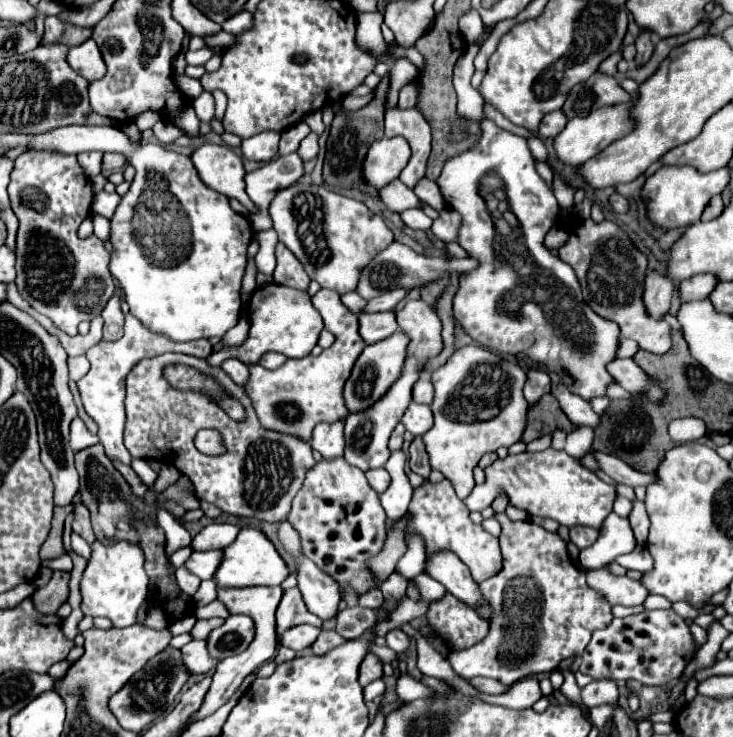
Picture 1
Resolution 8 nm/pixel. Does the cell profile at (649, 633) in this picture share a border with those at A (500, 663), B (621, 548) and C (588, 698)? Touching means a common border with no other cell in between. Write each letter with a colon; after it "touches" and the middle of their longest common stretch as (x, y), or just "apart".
A: touches (592, 635)
B: apart
C: touches (604, 678)

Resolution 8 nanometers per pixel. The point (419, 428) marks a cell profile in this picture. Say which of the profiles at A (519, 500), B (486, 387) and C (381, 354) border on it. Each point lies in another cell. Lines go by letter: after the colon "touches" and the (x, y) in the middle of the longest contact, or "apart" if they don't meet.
A: apart
B: touches (433, 420)
C: apart

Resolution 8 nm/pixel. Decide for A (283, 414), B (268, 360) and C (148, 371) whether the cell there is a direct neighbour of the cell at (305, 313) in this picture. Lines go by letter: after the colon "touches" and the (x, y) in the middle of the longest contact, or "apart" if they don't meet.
A: touches (317, 311)
B: touches (273, 351)
C: touches (211, 364)

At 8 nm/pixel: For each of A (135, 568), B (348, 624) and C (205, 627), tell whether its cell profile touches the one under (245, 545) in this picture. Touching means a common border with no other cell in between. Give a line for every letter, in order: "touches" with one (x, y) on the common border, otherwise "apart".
A: apart
B: apart
C: apart

